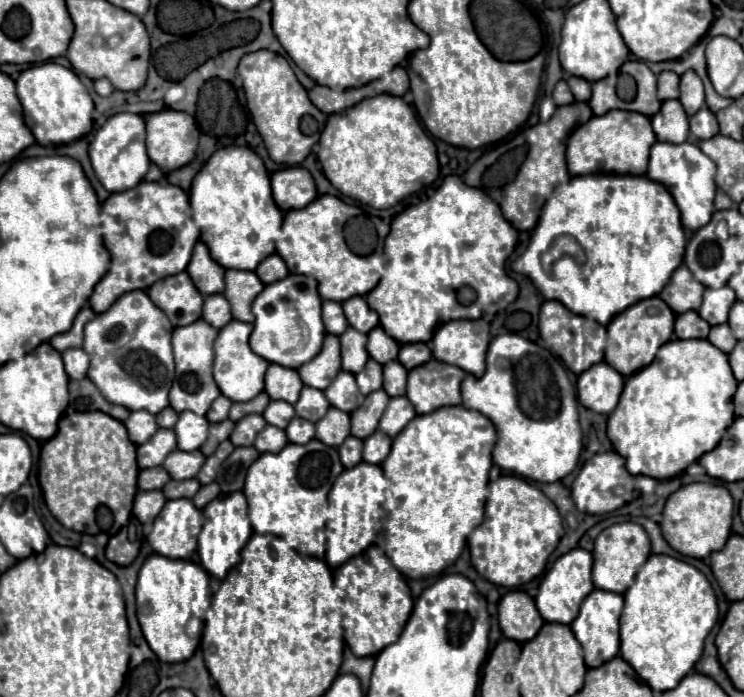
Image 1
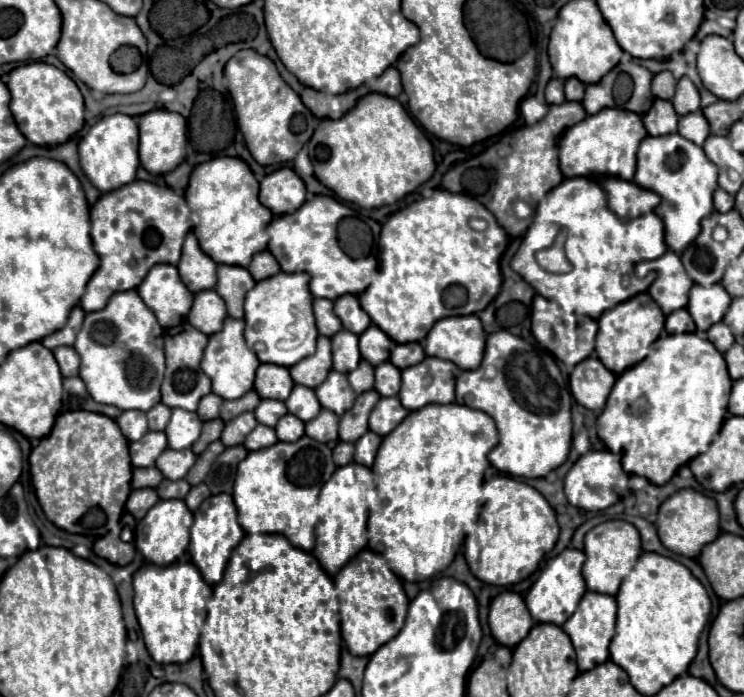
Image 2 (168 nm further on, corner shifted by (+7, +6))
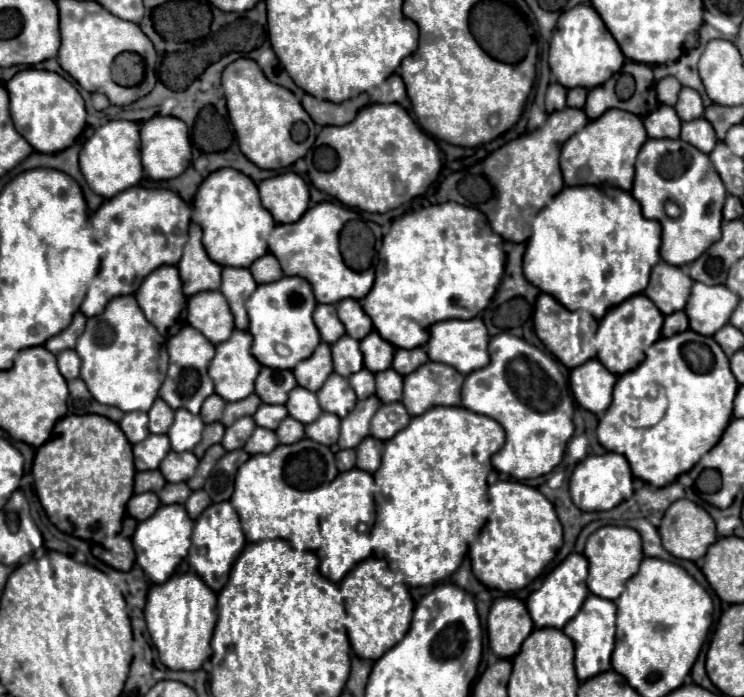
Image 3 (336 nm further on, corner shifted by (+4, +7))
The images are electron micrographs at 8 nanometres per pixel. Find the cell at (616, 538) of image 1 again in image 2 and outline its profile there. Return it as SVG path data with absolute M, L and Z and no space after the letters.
M605 521L597 527L593 527L585 535L585 565L583 565L583 579L587 583L589 591L603 593L603 595L615 595L621 581L629 575L633 569L637 557L641 555L641 537L637 529L633 529L627 521Z

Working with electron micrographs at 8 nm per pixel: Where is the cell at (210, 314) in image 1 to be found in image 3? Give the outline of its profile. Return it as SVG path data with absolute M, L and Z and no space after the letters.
M198 292L188 298L188 324L200 330L212 344L228 340L234 330L234 318L222 292Z

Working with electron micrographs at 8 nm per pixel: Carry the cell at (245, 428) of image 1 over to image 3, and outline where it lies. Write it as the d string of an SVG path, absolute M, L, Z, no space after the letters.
M244 416L240 420L236 420L232 426L226 428L226 434L222 438L222 446L226 450L236 450L236 448L242 448L248 440L248 436L254 432L256 428L256 422L250 418L250 416Z

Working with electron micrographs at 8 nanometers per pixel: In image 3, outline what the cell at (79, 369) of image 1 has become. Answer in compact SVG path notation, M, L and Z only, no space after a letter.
M64 350L58 354L58 368L66 380L74 380L80 374L80 356L74 350Z

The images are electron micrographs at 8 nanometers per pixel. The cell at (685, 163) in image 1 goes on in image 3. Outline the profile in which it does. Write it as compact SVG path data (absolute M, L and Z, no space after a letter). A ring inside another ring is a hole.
M650 138L638 152L636 176L632 186L632 196L640 202L642 214L646 218L658 220L662 224L662 260L668 264L690 264L694 262L712 242L720 238L722 206L726 200L726 188L716 176L712 162L704 152L692 148L692 144L676 138ZM674 200L682 214L680 218L670 218L664 212L664 202Z

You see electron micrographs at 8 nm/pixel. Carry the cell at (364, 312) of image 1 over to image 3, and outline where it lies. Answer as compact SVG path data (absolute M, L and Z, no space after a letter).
M340 300L340 304L336 304L336 310L348 336L362 340L368 332L372 332L372 320L368 320L368 314L356 300Z

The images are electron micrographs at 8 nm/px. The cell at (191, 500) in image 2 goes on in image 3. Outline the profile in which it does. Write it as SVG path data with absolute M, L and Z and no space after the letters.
M194 490L192 492L192 496L186 500L186 510L188 510L188 514L196 520L198 516L200 516L200 512L206 508L210 504L210 496L208 496L208 492L206 490Z

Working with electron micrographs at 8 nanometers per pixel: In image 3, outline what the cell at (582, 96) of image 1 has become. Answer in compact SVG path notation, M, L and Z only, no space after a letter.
M570 88L568 90L568 106L572 106L572 108L584 108L586 94L588 92L584 88Z

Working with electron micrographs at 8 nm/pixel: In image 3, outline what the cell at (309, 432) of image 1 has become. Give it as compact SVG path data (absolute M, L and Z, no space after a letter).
M286 416L278 430L276 430L276 436L280 440L280 444L294 444L296 440L302 440L304 438L304 424L294 420L292 416Z

